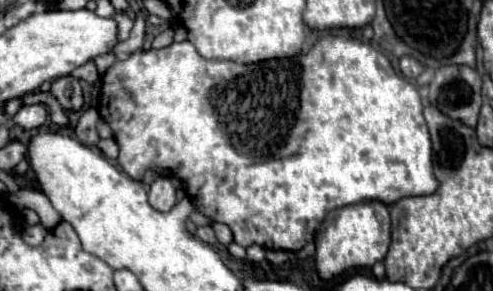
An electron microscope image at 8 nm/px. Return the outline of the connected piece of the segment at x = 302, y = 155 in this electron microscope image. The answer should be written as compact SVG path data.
M324 35L320 37L308 53L300 53L294 57L284 59L270 59L260 63L234 63L234 61L220 61L220 59L202 59L190 41L172 43L164 49L138 49L128 59L116 61L104 75L102 75L102 89L100 89L100 103L98 103L100 117L110 125L114 139L120 147L118 165L132 177L142 179L146 169L156 171L166 177L176 177L184 181L186 195L194 203L194 207L210 217L212 221L226 223L232 233L234 241L242 247L252 243L262 245L264 249L284 249L284 251L300 251L308 241L312 241L316 229L324 221L326 213L350 203L376 199L382 203L394 203L402 197L410 195L430 195L436 191L438 181L432 173L432 145L428 127L422 117L422 101L418 89L396 73L388 57L372 47L366 41L344 37L344 35Z

